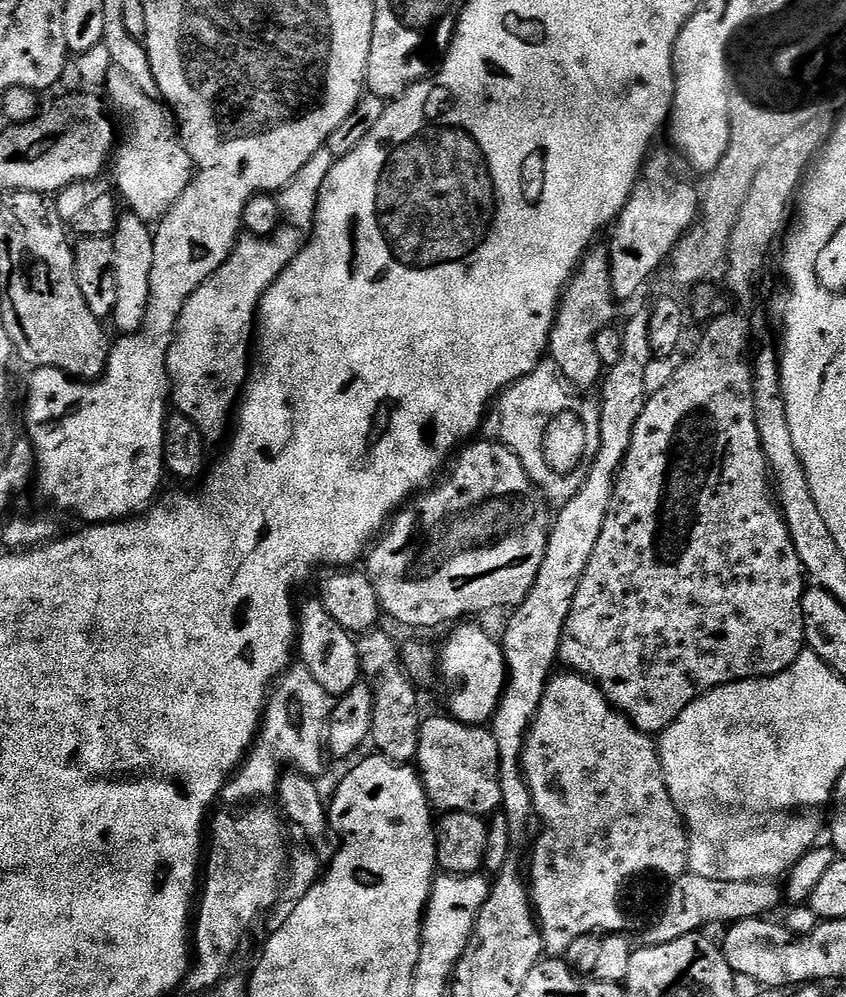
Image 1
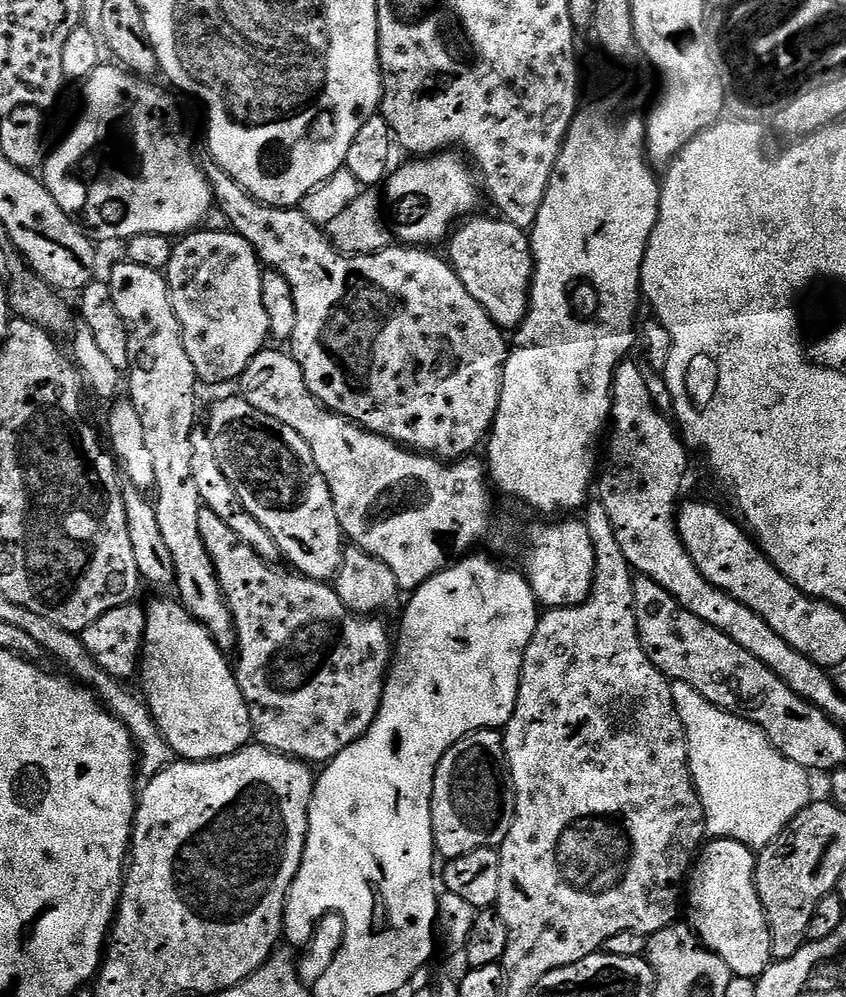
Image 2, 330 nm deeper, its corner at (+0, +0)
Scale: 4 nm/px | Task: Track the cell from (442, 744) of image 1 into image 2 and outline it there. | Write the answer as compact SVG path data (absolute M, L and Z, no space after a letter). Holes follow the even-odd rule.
M483 728L480 732L471 732L466 738L462 738L438 762L436 773L432 779L432 821L434 822L434 842L436 843L437 853L445 861L454 858L462 858L462 854L470 854L474 850L483 848L499 849L500 843L503 842L510 834L510 826L516 817L516 791L512 788L512 777L508 774L508 759L504 753L504 738L499 731L491 728Z

